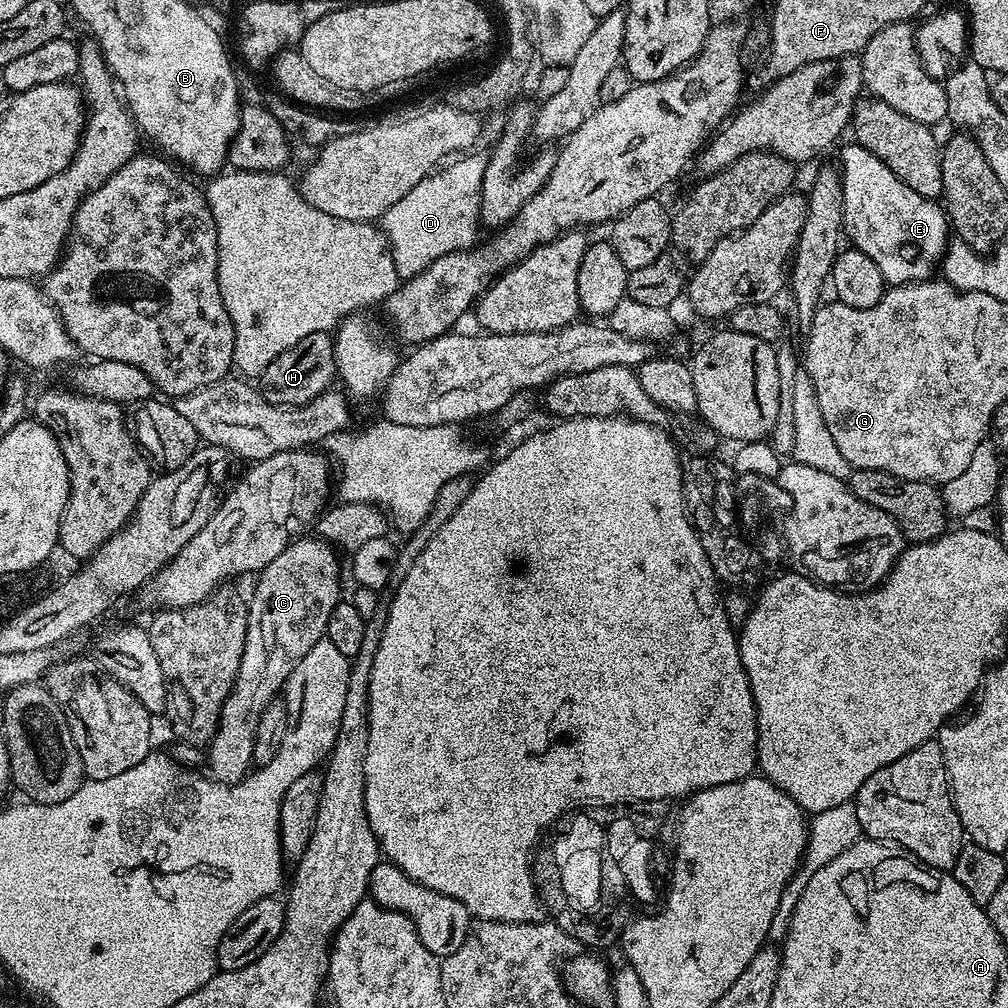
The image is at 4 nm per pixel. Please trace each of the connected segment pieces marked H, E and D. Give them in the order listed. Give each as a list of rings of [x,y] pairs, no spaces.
[[[319,332],[302,338],[302,342],[290,346],[258,378],[260,391],[272,404],[281,404],[287,408],[297,408],[299,404],[318,398],[318,394],[329,391],[337,379],[336,359],[334,358],[334,339],[329,333]]]
[[[849,142],[840,152],[838,164],[841,178],[842,198],[844,199],[844,233],[850,241],[851,247],[856,248],[866,258],[874,261],[874,266],[882,270],[885,285],[910,284],[927,280],[932,272],[941,267],[944,253],[948,251],[950,243],[950,225],[947,211],[937,201],[922,198],[918,190],[910,190],[882,158],[874,158],[870,150],[866,150],[855,142]]]
[[[469,151],[425,174],[422,182],[418,182],[406,198],[393,200],[390,210],[386,210],[382,217],[382,231],[388,240],[394,266],[402,278],[422,274],[430,262],[451,252],[471,249],[477,243],[476,231],[482,228],[482,178],[486,174],[489,153],[476,151]]]

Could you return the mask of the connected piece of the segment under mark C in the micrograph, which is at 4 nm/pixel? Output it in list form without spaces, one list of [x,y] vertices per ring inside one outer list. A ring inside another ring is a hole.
[[[293,539],[286,550],[255,577],[256,589],[252,600],[250,596],[247,601],[248,625],[242,662],[232,692],[220,711],[216,733],[206,745],[207,775],[220,784],[236,784],[249,775],[253,767],[254,730],[258,730],[262,710],[277,699],[294,666],[302,662],[310,646],[325,639],[330,614],[334,614],[334,606],[341,603],[337,549],[327,540],[311,539]]]

